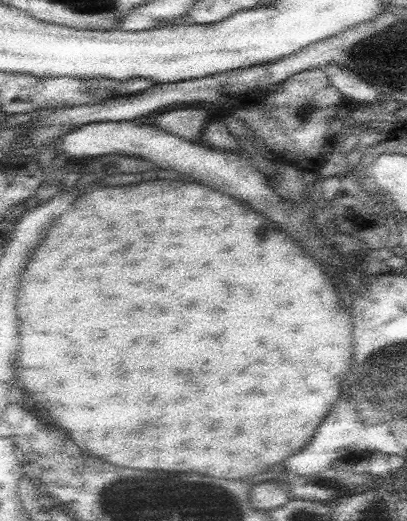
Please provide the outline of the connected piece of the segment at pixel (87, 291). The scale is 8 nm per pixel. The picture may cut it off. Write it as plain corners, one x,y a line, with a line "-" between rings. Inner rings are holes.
151,180
151,182
141,182
141,184
131,184
131,186
109,186
109,188
97,188
91,190
87,194
83,194
65,214
61,214
55,222
53,228
49,230
49,234
45,236
45,240
37,246
33,260
27,264
27,270
21,278
21,288
19,288
19,316
21,316
21,328
19,328
19,356
17,356
17,378
21,382
17,382
25,392
26,398
35,398
41,412
45,412
55,426
66,430
71,440
81,446
81,440
85,442
87,448
83,448
87,452
91,452
97,458
103,458
119,468
135,468
135,470
163,470
163,472
197,472
197,474
209,474
213,478
227,478
227,480
241,480
241,478
251,478
255,474
263,474
267,470
271,470
286,461
290,456
299,453
303,447
311,442
311,438
315,436
315,430
319,428
325,417
335,406
337,399
342,395
341,385
346,382
345,376
348,375
352,360
354,359
354,322
349,306
346,293
339,290
333,278
328,275
322,262
315,260
310,254
306,253
303,245
299,244
286,230
281,230
278,225
270,218
263,214
259,214
252,209
252,206
245,204
236,198
231,198
227,194
209,188
209,186
201,186
197,182
189,182
189,184
181,184
181,182
169,182
167,180

